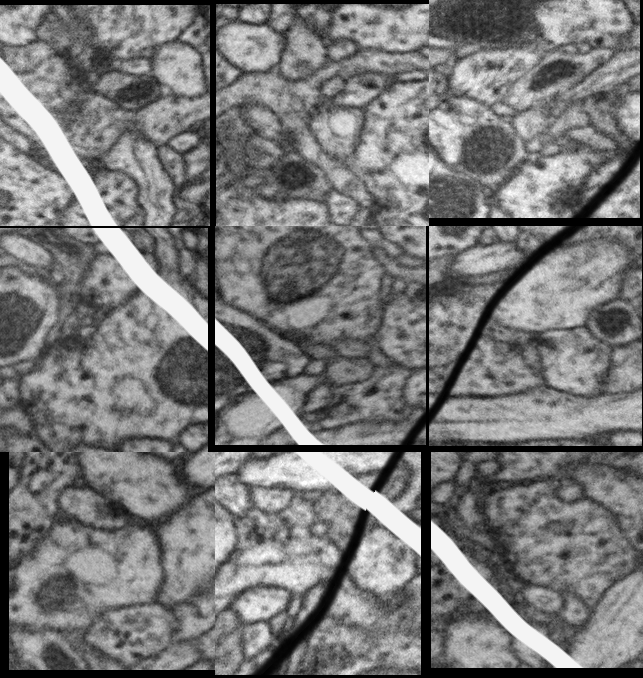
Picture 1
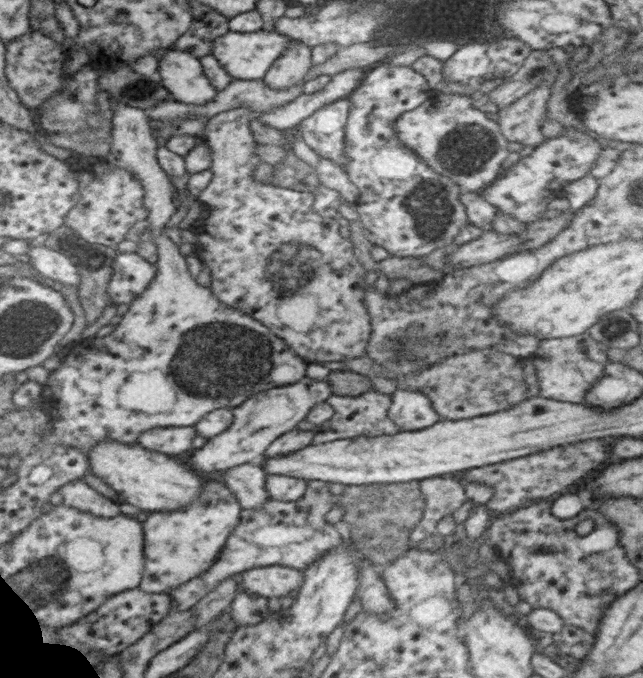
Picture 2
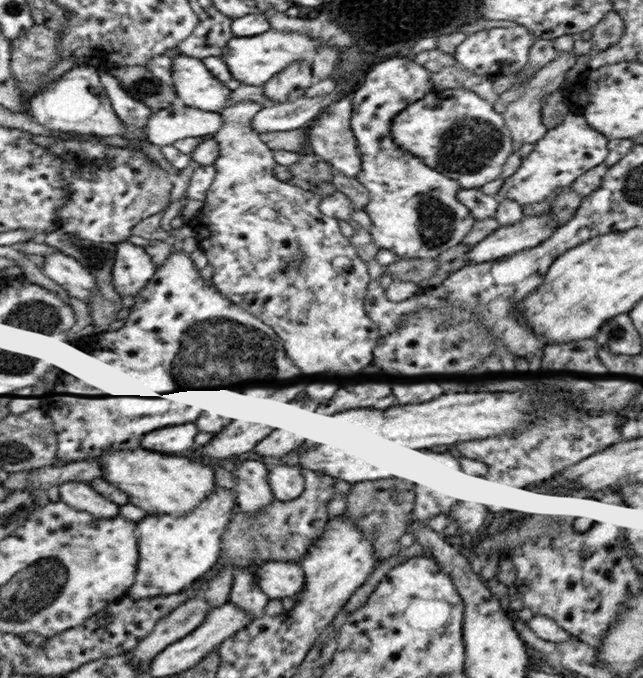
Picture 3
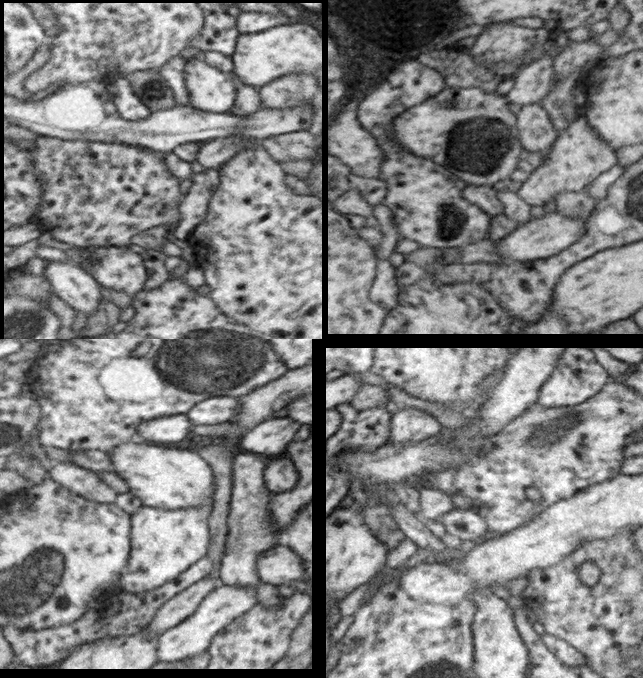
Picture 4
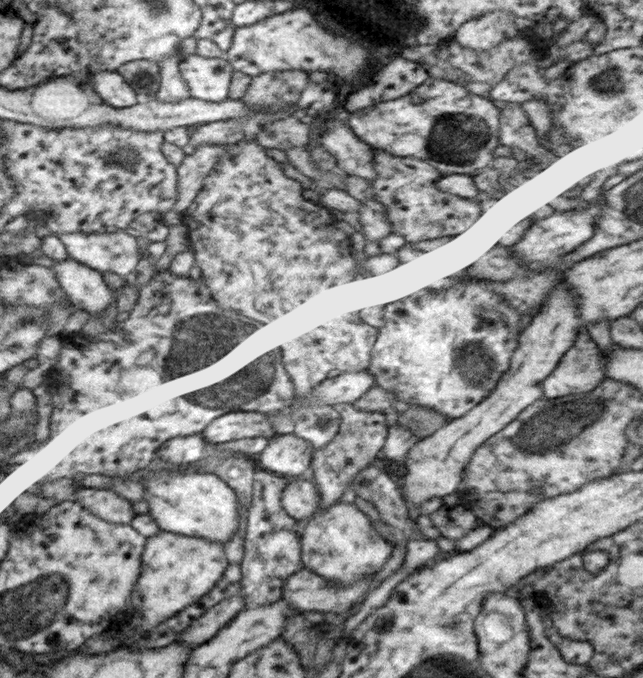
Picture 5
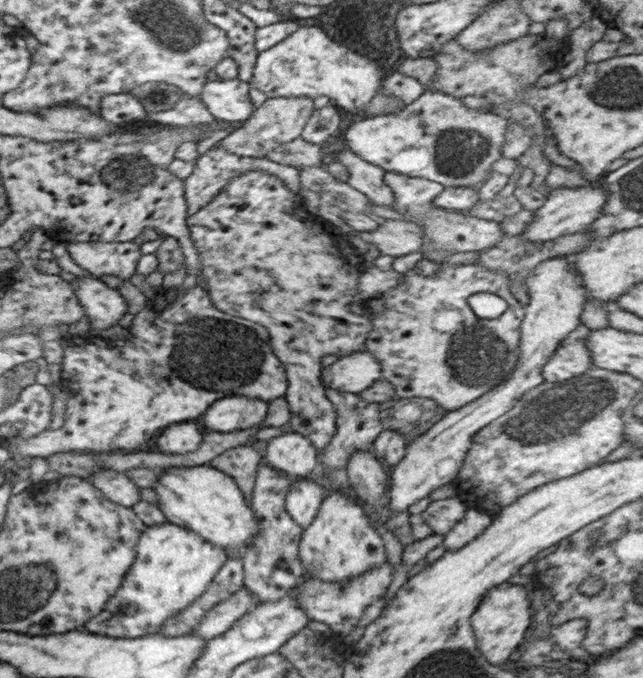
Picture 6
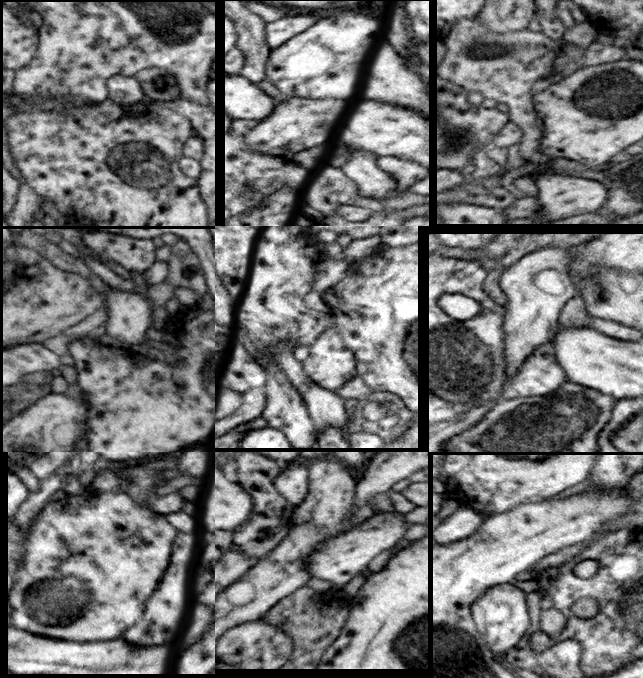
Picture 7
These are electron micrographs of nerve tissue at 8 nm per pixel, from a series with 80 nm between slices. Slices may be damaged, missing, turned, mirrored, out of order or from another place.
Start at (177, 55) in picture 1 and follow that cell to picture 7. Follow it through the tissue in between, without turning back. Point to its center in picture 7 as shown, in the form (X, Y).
(241, 99)

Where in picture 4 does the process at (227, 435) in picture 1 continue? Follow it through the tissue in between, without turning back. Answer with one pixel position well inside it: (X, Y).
(260, 405)

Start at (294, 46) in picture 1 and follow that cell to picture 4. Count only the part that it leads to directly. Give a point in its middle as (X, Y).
(298, 89)

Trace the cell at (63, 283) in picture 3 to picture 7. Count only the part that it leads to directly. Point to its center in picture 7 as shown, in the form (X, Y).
(128, 317)

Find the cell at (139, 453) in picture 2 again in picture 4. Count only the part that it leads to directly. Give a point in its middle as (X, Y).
(163, 479)

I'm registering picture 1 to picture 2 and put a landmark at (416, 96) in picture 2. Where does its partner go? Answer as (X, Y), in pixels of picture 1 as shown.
(432, 97)

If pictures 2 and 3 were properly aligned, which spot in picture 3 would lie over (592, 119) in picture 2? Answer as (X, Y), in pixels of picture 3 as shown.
(596, 111)

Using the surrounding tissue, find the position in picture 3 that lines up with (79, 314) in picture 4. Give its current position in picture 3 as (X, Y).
(86, 312)

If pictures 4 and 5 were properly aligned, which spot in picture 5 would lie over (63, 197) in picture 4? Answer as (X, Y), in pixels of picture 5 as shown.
(56, 188)

